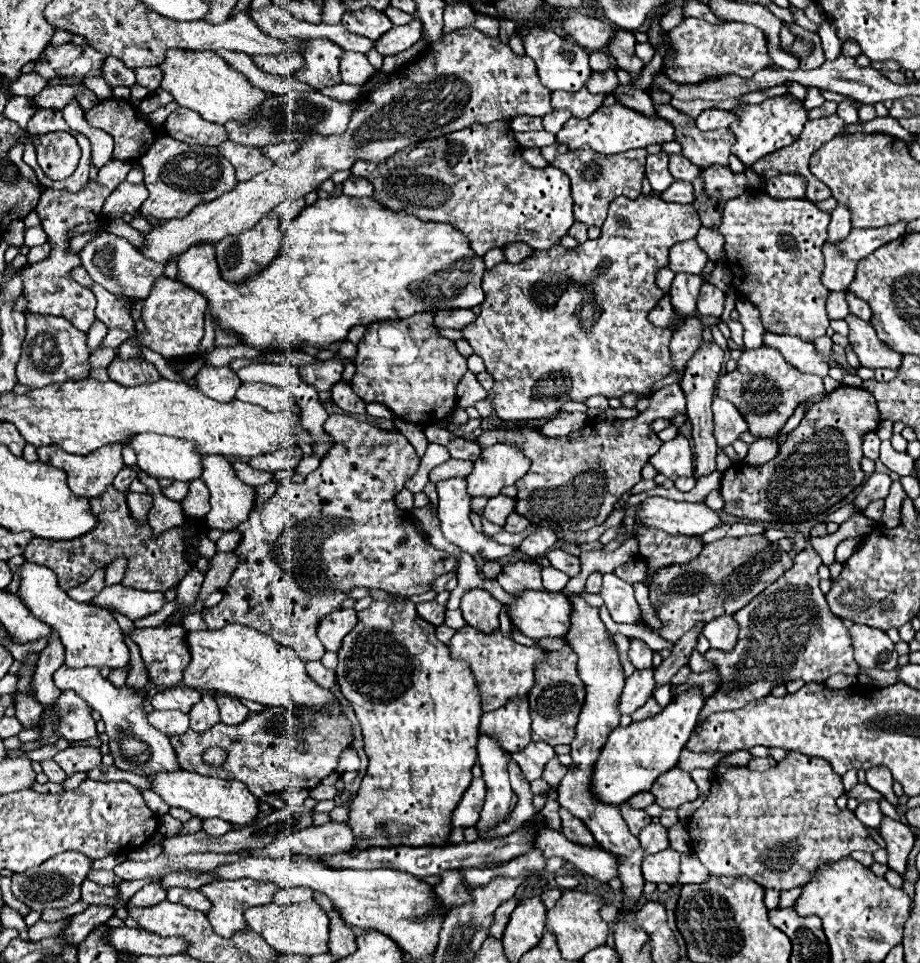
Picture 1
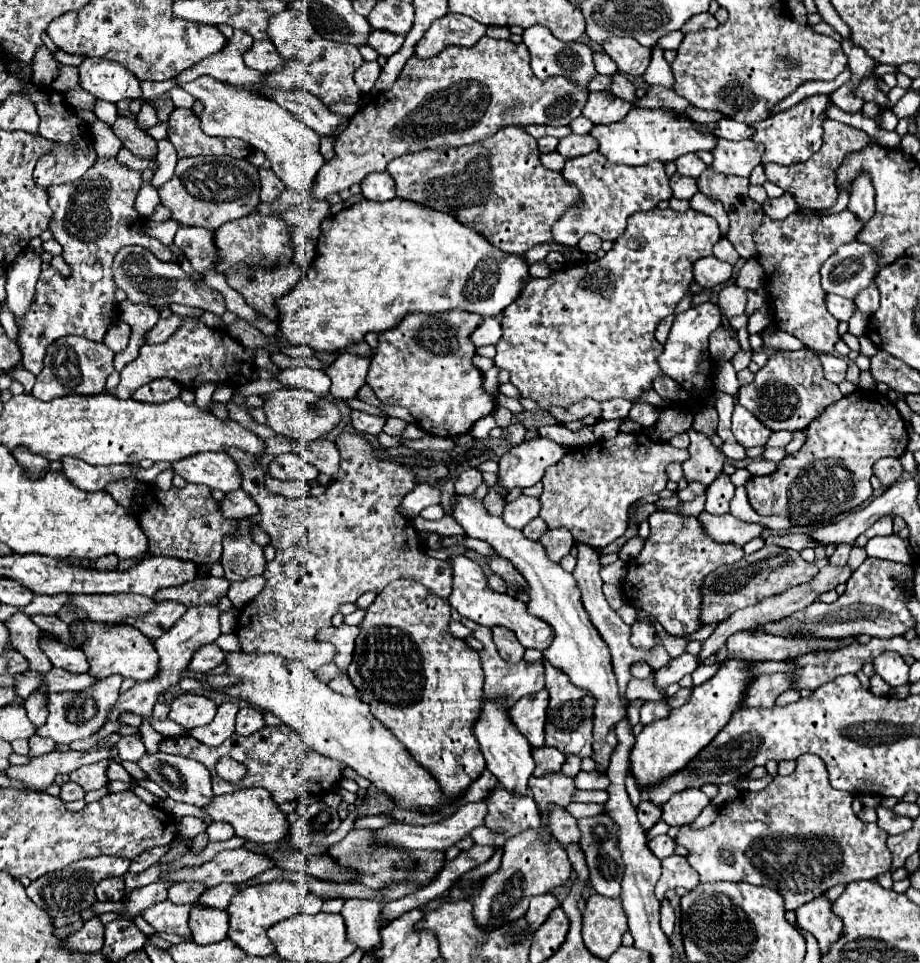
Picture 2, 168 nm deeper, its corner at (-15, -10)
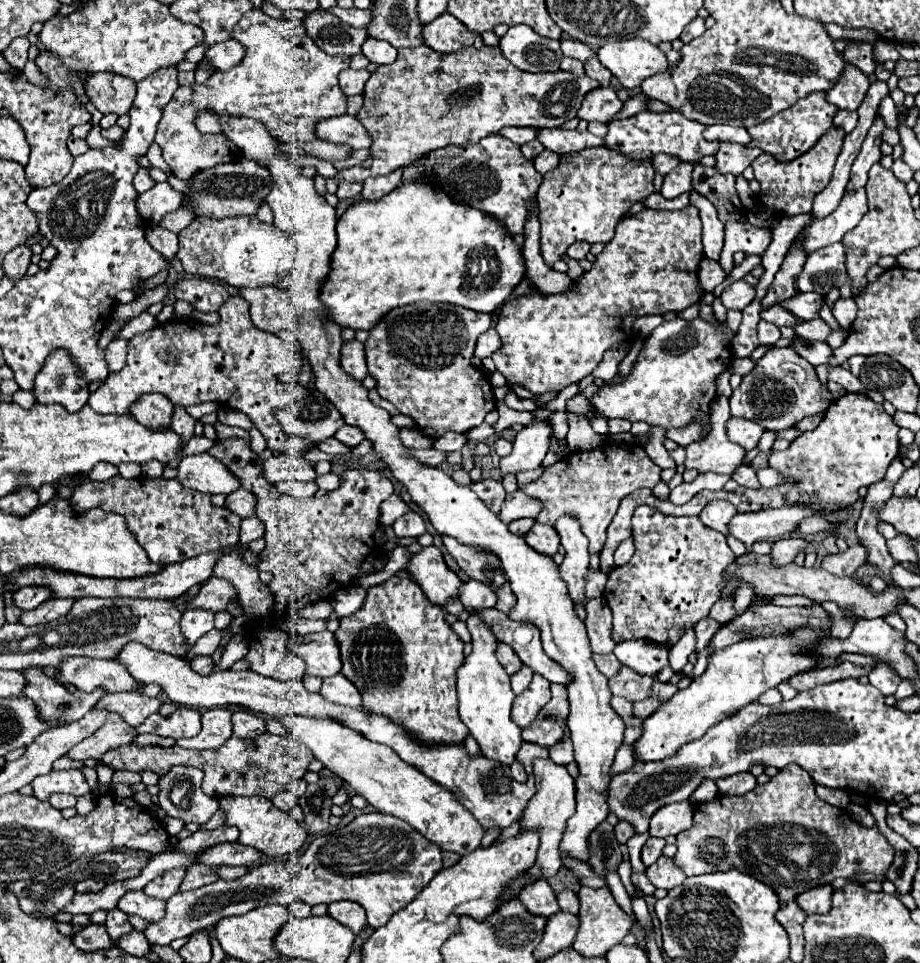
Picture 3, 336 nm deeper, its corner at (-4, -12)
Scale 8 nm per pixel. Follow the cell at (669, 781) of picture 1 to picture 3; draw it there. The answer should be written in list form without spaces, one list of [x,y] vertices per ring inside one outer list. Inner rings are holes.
[[[689,801],[669,803],[669,805],[661,807],[661,809],[651,817],[649,835],[651,835],[651,837],[677,835],[677,833],[689,829],[691,823],[693,823],[693,805],[691,805]]]

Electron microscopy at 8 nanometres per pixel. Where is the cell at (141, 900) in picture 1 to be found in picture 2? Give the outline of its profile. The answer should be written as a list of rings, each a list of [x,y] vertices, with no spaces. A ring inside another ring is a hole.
[[[184,881],[184,885],[172,885],[168,889],[168,899],[176,905],[192,905],[202,893],[206,891],[204,885],[200,885],[198,881]]]

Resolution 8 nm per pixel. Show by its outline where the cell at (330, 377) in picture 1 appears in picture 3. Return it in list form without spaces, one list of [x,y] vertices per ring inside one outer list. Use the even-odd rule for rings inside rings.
[[[349,341],[341,347],[341,369],[357,379],[363,381],[367,377],[367,365],[365,365],[365,349],[359,341]]]

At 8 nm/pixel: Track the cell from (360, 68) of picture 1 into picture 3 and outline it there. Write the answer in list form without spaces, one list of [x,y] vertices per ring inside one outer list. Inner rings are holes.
[[[345,69],[339,75],[339,85],[345,95],[359,95],[359,93],[363,93],[363,87],[365,87],[369,75],[371,73],[367,69],[359,69],[359,71]]]

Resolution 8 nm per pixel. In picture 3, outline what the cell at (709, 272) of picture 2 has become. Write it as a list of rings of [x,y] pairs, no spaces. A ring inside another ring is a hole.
[[[705,257],[699,263],[697,279],[699,279],[699,285],[703,287],[703,291],[713,291],[719,283],[725,281],[725,271],[721,269],[721,265],[717,261]]]

